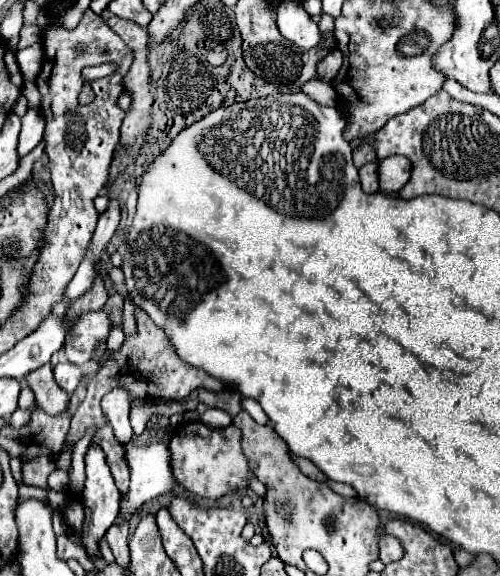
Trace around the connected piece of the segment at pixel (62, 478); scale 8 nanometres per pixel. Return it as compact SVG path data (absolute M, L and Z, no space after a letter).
M53 470L53 472L51 472L51 476L49 476L49 486L51 486L53 490L63 492L63 490L67 488L67 484L69 484L69 474L67 474L65 470Z

